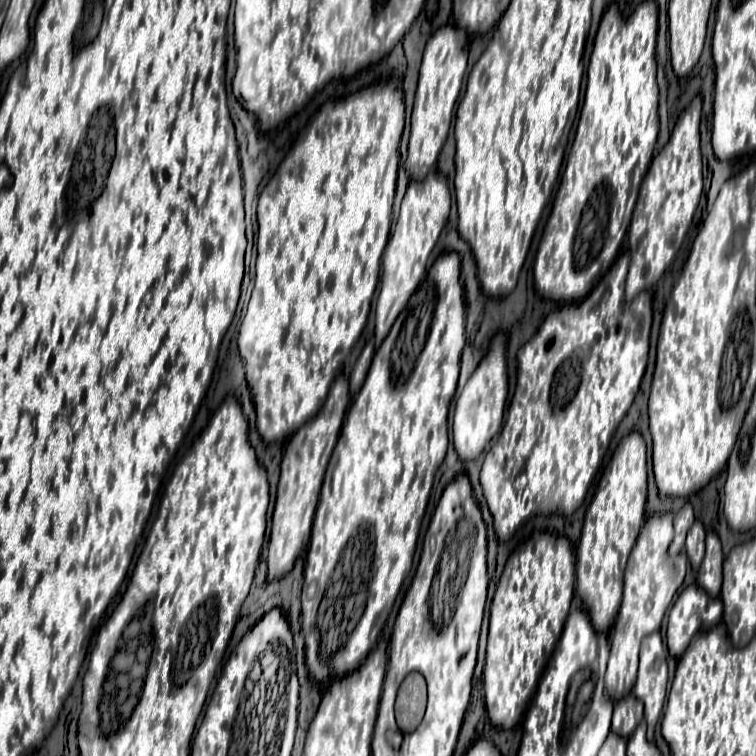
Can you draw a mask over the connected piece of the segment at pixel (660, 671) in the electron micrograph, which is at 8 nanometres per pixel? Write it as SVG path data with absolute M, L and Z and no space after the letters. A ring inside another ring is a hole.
M659 631L651 633L641 643L639 675L633 687L633 695L645 705L645 721L649 727L647 739L653 741L655 725L661 717L667 695L667 661L665 661L665 647Z

